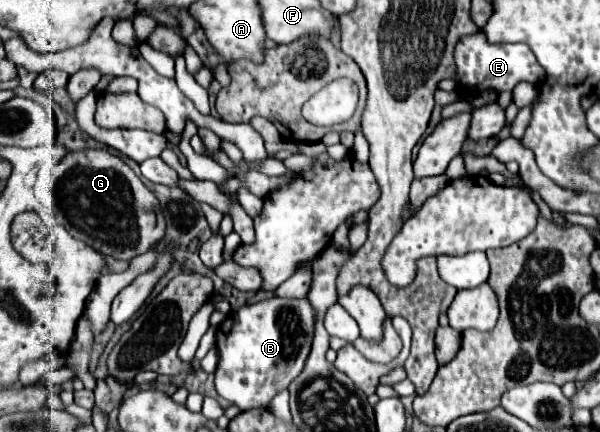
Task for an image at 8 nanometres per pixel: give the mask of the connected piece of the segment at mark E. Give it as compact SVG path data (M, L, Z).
M478 30L476 34L462 36L458 40L454 50L454 62L456 62L454 82L464 96L478 96L488 90L500 94L504 90L510 92L518 82L540 84L540 80L544 80L544 70L536 62L536 56L532 54L528 44L510 44L510 42L492 44L488 42L482 30Z

